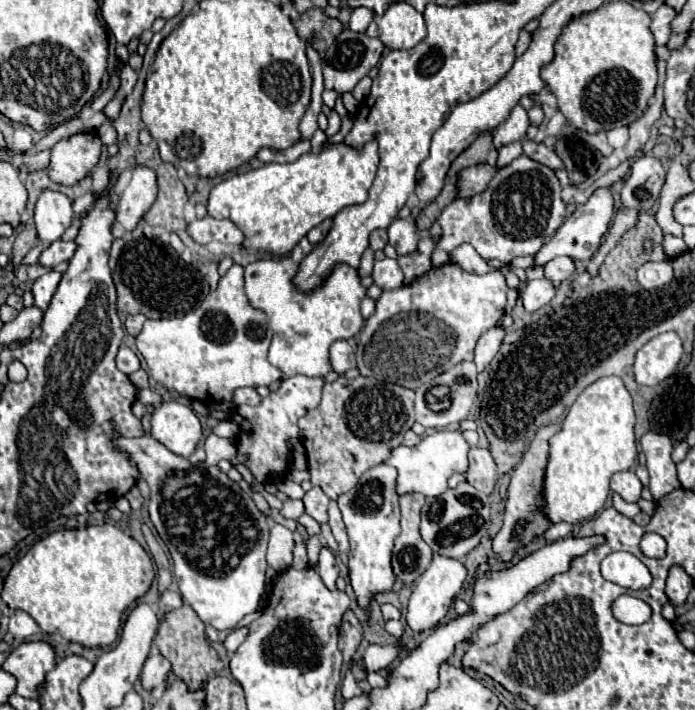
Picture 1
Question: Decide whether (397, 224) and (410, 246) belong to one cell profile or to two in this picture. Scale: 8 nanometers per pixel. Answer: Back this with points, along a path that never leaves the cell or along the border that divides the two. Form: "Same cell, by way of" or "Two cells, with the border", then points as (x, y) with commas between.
Same cell, by way of (409, 238)

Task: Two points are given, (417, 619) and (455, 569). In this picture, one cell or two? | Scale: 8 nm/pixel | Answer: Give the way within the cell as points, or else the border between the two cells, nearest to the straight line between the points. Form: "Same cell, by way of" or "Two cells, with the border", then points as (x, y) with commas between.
Same cell, by way of (439, 596)

